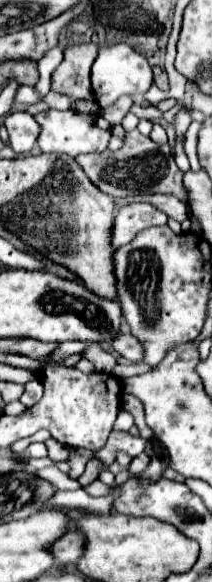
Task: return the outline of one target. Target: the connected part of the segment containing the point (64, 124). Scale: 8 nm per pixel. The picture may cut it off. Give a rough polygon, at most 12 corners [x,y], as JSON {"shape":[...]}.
{"shape":[[75,111],[35,115],[43,153],[105,151],[111,125]]}

